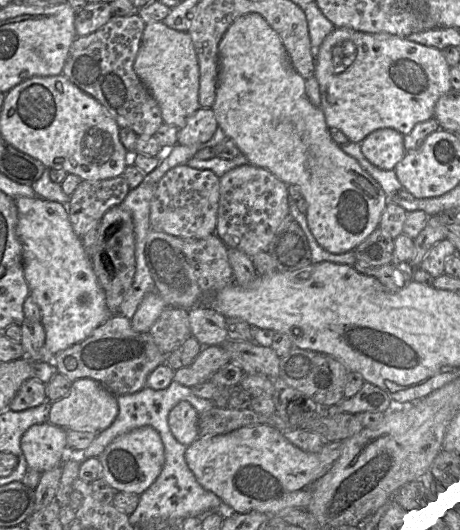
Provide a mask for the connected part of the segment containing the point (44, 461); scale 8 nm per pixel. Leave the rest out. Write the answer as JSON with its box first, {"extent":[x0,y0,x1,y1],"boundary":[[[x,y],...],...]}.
{"extent":[20,421,68,473],"boundary":[[[49,421],[29,427],[20,442],[28,467],[42,473],[62,466],[68,449],[66,430]]]}

